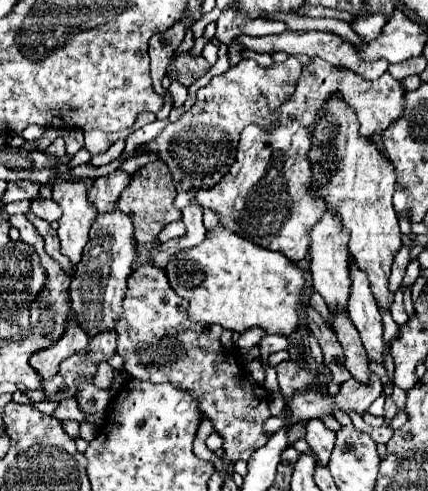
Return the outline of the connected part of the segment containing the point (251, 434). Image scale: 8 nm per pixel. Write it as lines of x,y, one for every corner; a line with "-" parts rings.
151,263
141,265
135,269
127,279
127,291
123,299
123,315
119,317
119,323
115,325
117,331
117,353
125,361
125,371
139,379
139,381
151,381
151,383
171,383
187,393
191,393
199,401
199,409
205,413
207,419
211,419
215,431
225,439
225,459
229,461
249,461
251,453
267,443
267,435
263,433
263,421
269,417
269,393
265,387
251,385
245,377
241,357
235,353
235,345
231,341
231,331
219,327
219,325
203,325
193,323
187,315
187,303
183,297
175,295
173,287
169,285
169,279
161,267
155,267

